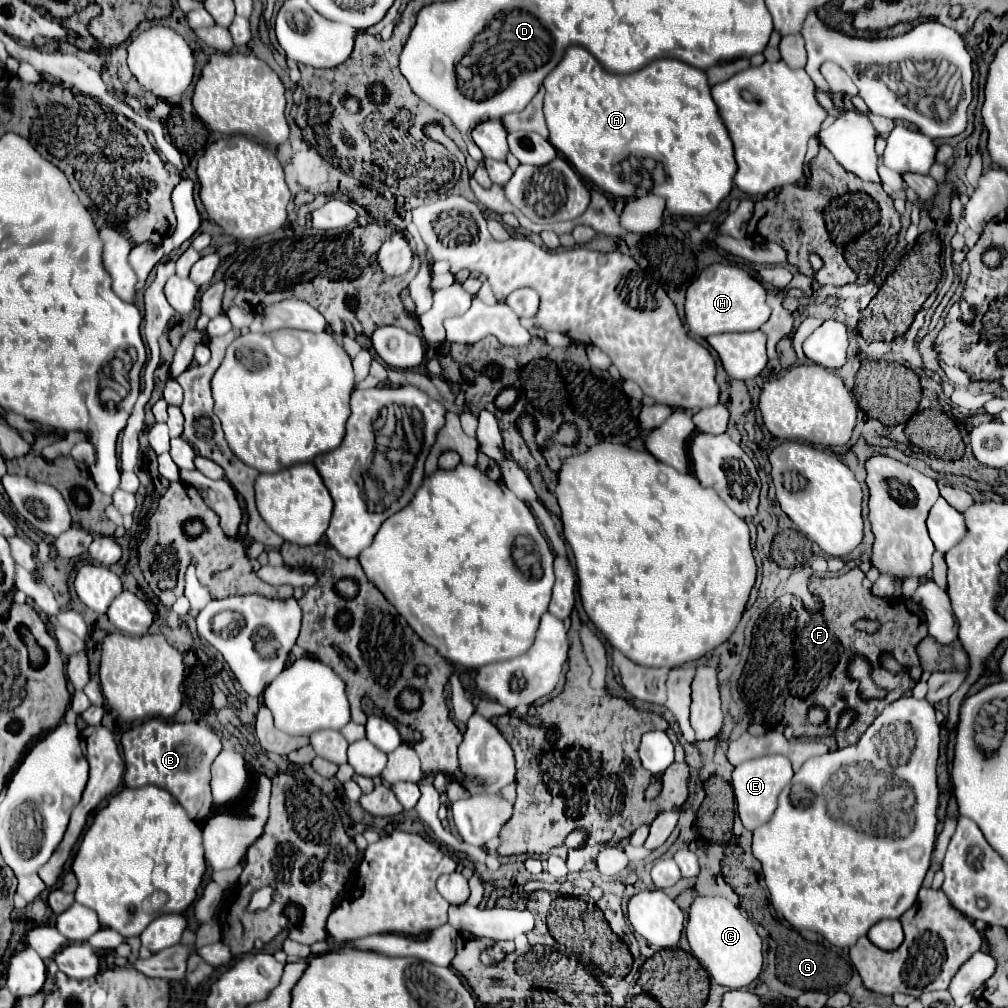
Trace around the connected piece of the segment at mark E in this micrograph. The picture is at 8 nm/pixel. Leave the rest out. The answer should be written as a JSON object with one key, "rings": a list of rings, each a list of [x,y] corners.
{"rings":[[[774,754],[774,756],[760,756],[748,762],[742,762],[734,768],[732,772],[732,788],[734,788],[734,800],[736,800],[736,810],[742,820],[742,824],[748,830],[758,828],[760,824],[768,822],[772,818],[776,804],[778,804],[778,794],[780,790],[792,780],[792,764],[786,756]]]}

